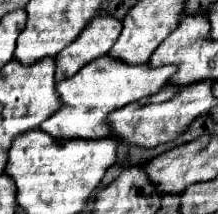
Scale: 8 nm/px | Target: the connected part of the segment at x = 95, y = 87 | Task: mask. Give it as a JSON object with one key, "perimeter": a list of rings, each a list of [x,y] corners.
{"perimeter":[[[103,55],[103,57],[87,63],[87,67],[83,67],[83,71],[79,71],[79,75],[65,79],[63,83],[57,83],[57,93],[63,99],[63,109],[59,109],[59,113],[55,113],[47,121],[43,121],[41,129],[47,131],[49,135],[59,135],[61,139],[111,137],[113,129],[107,123],[107,117],[113,111],[125,107],[127,103],[133,103],[143,97],[159,93],[169,83],[169,79],[175,71],[177,71],[177,67],[171,67],[171,65],[163,65],[163,67],[151,67],[149,63],[127,65],[121,59]]]}

